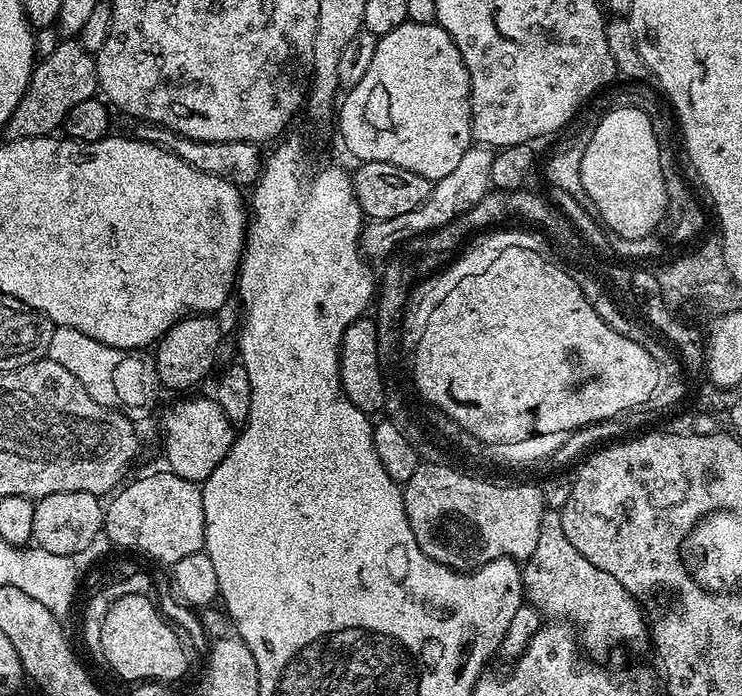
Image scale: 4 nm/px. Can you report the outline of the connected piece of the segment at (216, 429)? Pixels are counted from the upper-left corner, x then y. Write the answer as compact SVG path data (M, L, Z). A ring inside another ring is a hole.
M196 396L193 398L193 400L184 400L188 398L180 398L177 400L180 400L177 402L177 404L172 404L169 406L168 409L164 412L164 456L166 459L168 459L167 467L175 473L176 476L180 478L186 478L187 481L190 481L195 484L203 483L205 478L209 477L210 474L213 473L213 470L215 470L218 465L220 465L220 462L222 458L226 456L226 454L229 452L229 450L232 448L232 444L236 437L236 428L235 425L232 425L232 423L229 422L227 418L225 418L225 415L222 411L222 408L216 404L215 399L209 398L208 400L204 396Z

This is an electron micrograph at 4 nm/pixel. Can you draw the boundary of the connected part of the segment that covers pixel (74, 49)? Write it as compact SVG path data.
M64 38L61 44L41 59L32 69L32 77L28 83L22 102L14 110L10 122L2 130L8 140L21 140L35 136L51 136L63 125L66 114L70 114L78 102L86 102L97 95L96 58L87 52L76 38Z

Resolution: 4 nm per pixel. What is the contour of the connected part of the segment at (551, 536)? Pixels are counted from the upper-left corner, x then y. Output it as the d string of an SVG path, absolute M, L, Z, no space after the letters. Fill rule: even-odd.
M545 507L542 514L542 530L538 534L538 546L534 546L534 554L530 554L528 560L523 561L522 571L524 573L524 595L527 603L538 608L549 621L567 622L572 625L583 651L588 652L608 652L611 648L616 648L619 644L640 644L649 639L650 624L644 621L644 612L640 609L640 604L633 593L618 582L606 570L598 570L590 558L586 558L566 538L566 533L562 531L564 517L557 509Z

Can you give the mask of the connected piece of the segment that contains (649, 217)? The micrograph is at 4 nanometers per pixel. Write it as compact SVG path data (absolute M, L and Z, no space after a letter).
M616 108L597 122L592 137L584 144L581 178L609 233L624 239L646 239L663 225L668 195L662 178L661 151L652 116L640 108Z

